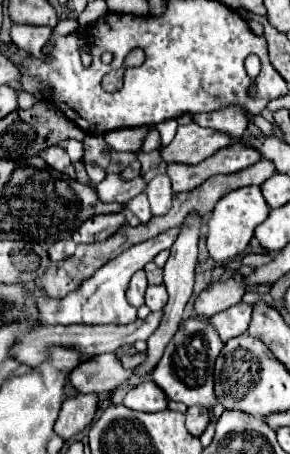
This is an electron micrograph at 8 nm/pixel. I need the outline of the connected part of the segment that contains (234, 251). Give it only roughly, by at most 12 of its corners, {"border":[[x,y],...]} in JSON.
{"border":[[259,186],[223,196],[209,218],[213,260],[237,258],[265,222]]}

